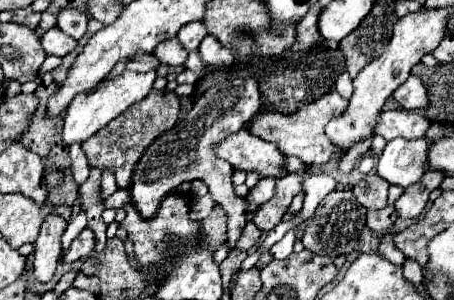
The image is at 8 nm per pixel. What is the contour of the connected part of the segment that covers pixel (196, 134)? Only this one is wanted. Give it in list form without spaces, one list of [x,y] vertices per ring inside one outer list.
[[[257,73],[249,77],[235,77],[219,85],[209,87],[193,105],[193,109],[173,129],[155,139],[139,159],[131,179],[131,201],[139,215],[153,217],[161,199],[177,189],[185,181],[203,179],[211,197],[225,209],[227,215],[227,241],[229,249],[235,247],[245,223],[247,223],[247,199],[237,197],[231,185],[231,165],[213,155],[213,145],[225,139],[229,133],[239,131],[261,107],[261,93]]]

